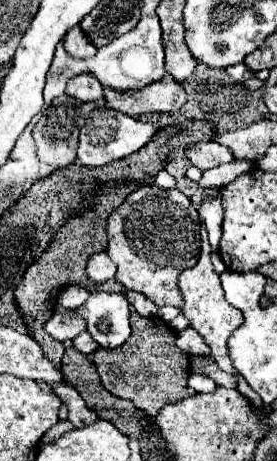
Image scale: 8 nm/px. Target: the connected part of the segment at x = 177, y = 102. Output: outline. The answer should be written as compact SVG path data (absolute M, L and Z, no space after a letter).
M167 73L159 81L145 85L143 89L121 93L103 87L103 93L105 105L109 109L121 111L135 119L147 113L179 113L187 101L187 93L183 91L183 87L177 81L173 81L173 77Z

